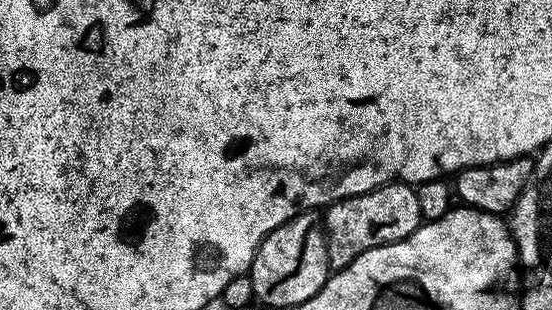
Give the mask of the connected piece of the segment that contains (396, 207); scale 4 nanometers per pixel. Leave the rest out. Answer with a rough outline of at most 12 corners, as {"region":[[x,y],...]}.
{"region":[[408,183],[333,201],[322,220],[328,264],[354,263],[422,224]]}

